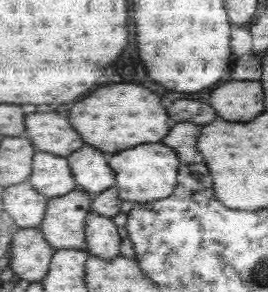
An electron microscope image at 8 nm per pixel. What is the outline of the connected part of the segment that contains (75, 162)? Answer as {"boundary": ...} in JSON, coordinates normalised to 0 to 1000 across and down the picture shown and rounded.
{"boundary":[[[306,500],[291,521],[250,534],[250,551],[295,647],[354,668],[429,637],[425,579],[396,562],[373,514]]]}

